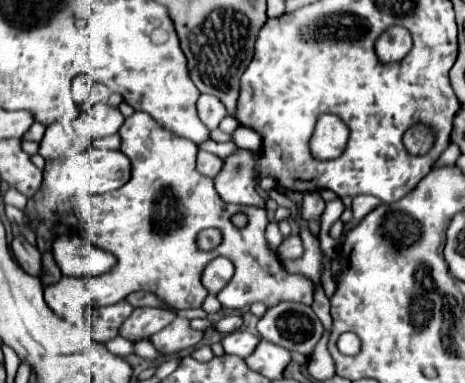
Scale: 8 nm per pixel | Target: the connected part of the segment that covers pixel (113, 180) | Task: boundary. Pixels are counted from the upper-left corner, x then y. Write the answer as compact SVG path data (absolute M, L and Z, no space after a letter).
M88 148L82 154L62 158L44 172L44 196L36 204L34 214L42 220L50 220L52 212L58 204L62 204L64 198L78 198L82 194L104 194L110 190L118 190L122 184L126 184L126 180L130 180L130 160L126 160L126 156L122 156L120 150L112 152Z

